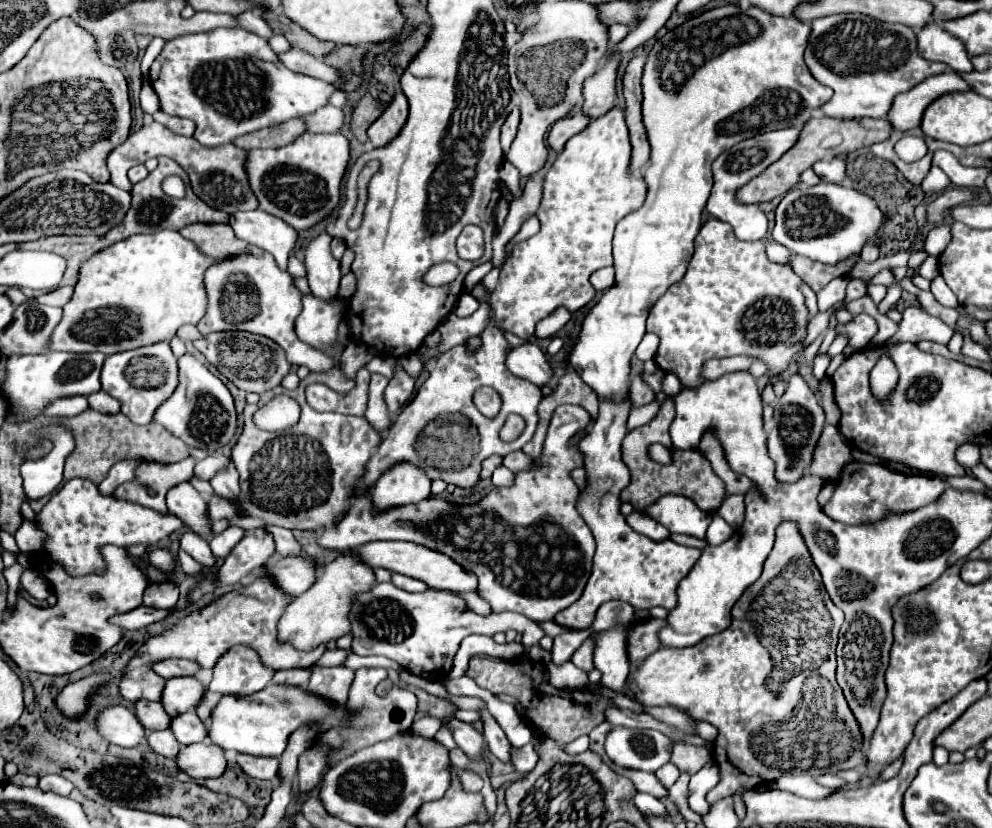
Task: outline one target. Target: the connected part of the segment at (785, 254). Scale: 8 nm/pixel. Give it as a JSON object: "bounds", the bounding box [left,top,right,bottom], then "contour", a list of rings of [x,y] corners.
{"bounds":[767,241,793,263],"contour":[[[767,241],[767,255],[775,263],[789,263],[789,259],[793,257],[793,253],[787,247],[783,247],[775,241]]]}

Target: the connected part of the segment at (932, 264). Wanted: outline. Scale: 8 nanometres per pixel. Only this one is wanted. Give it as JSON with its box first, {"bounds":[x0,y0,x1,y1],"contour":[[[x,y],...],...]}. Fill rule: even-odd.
{"bounds":[919,257,939,279],"contour":[[[927,257],[925,261],[923,261],[923,265],[919,267],[919,275],[921,277],[925,277],[925,279],[935,279],[937,275],[939,275],[939,265],[937,265],[937,259],[935,257]]]}

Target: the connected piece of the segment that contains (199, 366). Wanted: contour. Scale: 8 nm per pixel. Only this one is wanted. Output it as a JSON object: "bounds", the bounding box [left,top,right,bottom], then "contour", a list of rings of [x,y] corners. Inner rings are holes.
{"bounds":[155,353,237,451],"contour":[[[189,353],[179,359],[179,379],[175,393],[157,409],[155,421],[193,449],[217,451],[231,445],[237,437],[237,411],[225,383]]]}

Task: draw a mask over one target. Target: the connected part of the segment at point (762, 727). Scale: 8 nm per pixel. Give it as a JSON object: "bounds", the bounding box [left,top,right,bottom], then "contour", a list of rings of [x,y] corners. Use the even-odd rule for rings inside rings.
{"bounds":[627,523,865,803],"contour":[[[781,523],[777,527],[777,539],[763,565],[761,577],[741,595],[733,607],[731,626],[691,647],[661,647],[629,673],[627,685],[639,703],[647,707],[677,707],[691,717],[707,721],[719,729],[713,751],[721,769],[721,781],[707,793],[709,803],[731,797],[739,787],[755,789],[759,783],[773,781],[785,771],[811,773],[829,767],[839,767],[835,771],[841,771],[865,765],[859,725],[835,681],[835,645],[837,633],[843,625],[843,613],[833,605],[821,585],[821,575],[813,565],[801,535],[797,533],[797,525]],[[787,759],[807,761],[811,765],[789,765]]]}

